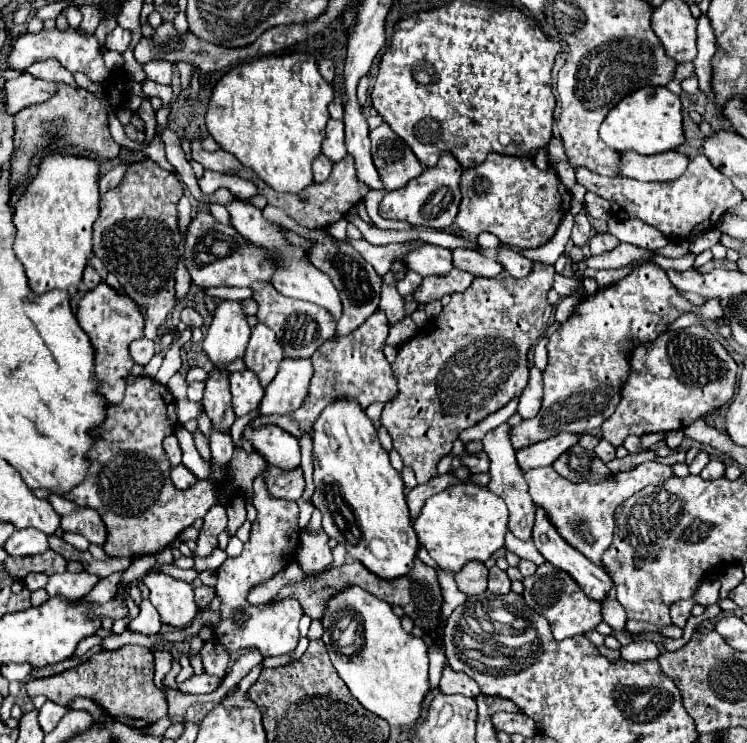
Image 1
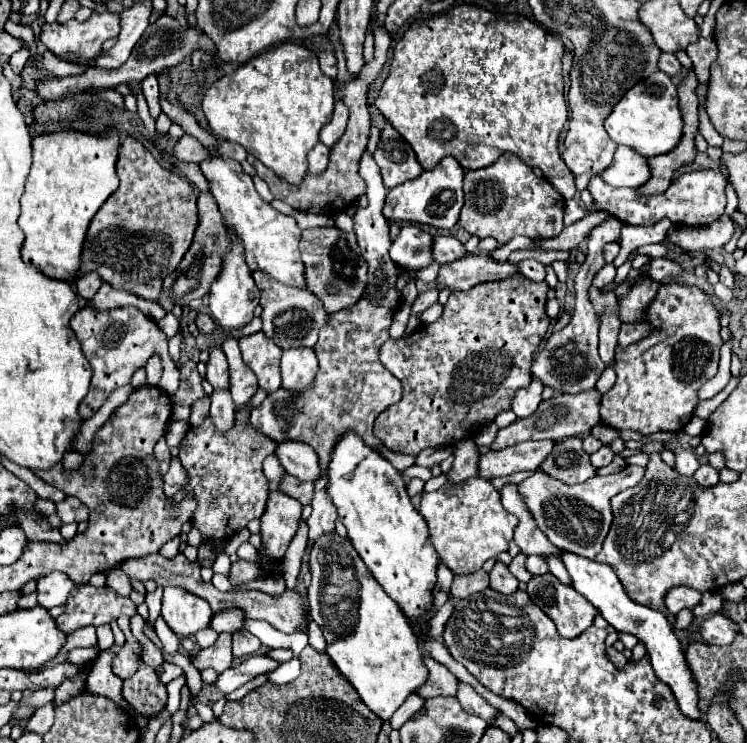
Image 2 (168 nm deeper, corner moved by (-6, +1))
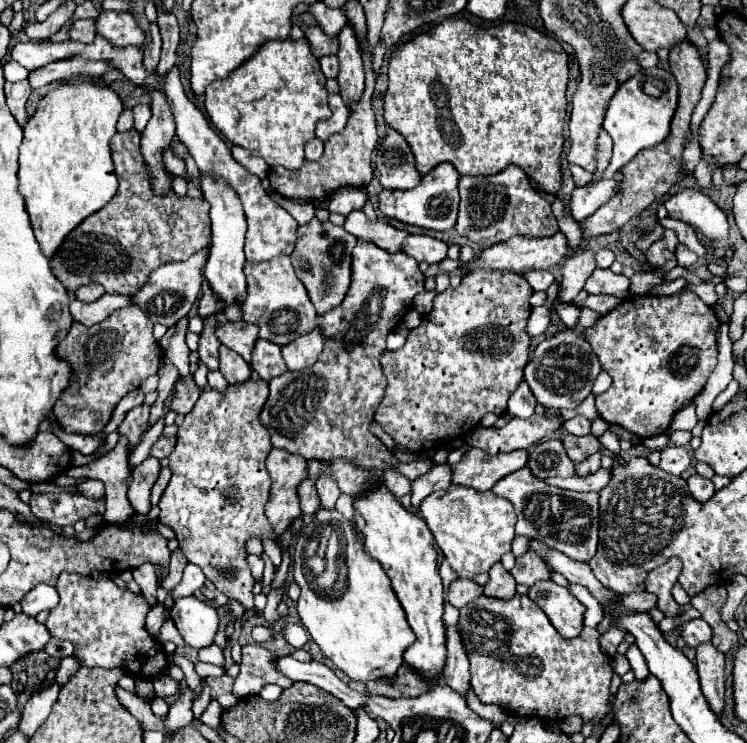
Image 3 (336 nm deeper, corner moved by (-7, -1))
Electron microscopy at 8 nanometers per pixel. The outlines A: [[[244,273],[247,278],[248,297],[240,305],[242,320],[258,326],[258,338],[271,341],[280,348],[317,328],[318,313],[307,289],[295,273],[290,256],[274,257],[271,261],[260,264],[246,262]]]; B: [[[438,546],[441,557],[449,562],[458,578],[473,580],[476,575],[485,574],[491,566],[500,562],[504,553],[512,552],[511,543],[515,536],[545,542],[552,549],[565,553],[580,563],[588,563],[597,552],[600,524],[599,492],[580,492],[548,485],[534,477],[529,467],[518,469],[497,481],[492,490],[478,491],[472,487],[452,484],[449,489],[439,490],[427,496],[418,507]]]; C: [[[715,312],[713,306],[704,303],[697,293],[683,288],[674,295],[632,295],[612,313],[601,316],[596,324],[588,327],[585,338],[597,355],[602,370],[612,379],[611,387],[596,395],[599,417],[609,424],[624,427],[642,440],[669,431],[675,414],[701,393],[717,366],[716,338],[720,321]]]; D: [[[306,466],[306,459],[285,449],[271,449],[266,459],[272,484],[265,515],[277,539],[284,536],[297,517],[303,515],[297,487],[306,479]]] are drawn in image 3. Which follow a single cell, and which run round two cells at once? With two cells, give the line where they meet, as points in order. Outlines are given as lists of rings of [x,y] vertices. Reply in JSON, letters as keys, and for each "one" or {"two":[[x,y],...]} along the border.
{"A":"one","B":{"two":[[491,490],[507,500],[513,507],[516,515],[516,535]]},"C":"one","D":"one"}

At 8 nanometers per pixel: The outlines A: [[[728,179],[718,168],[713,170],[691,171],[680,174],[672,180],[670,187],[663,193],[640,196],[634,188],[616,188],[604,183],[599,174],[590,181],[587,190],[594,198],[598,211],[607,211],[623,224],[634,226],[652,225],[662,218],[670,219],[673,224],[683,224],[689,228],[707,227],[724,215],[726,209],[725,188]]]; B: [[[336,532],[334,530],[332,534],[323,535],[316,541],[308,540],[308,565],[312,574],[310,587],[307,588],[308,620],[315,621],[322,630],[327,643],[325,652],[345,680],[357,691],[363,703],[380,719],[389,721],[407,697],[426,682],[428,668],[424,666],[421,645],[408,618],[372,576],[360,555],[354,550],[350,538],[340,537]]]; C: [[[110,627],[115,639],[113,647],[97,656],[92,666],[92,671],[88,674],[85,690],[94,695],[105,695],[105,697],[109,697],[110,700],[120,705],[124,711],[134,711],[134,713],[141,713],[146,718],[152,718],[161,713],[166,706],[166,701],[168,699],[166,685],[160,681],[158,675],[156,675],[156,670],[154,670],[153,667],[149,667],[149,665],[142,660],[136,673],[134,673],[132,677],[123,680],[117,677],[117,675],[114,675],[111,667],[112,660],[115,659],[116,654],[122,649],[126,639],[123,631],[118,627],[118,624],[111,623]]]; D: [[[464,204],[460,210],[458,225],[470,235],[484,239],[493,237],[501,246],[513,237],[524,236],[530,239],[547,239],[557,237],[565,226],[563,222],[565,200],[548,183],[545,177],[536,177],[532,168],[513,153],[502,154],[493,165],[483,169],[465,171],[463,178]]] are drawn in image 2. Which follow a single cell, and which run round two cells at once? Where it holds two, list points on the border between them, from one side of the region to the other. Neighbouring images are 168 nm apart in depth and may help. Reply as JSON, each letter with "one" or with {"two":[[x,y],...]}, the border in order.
{"A":"one","B":"one","C":{"two":[[124,680],[121,689],[122,697],[132,710]]},"D":"one"}

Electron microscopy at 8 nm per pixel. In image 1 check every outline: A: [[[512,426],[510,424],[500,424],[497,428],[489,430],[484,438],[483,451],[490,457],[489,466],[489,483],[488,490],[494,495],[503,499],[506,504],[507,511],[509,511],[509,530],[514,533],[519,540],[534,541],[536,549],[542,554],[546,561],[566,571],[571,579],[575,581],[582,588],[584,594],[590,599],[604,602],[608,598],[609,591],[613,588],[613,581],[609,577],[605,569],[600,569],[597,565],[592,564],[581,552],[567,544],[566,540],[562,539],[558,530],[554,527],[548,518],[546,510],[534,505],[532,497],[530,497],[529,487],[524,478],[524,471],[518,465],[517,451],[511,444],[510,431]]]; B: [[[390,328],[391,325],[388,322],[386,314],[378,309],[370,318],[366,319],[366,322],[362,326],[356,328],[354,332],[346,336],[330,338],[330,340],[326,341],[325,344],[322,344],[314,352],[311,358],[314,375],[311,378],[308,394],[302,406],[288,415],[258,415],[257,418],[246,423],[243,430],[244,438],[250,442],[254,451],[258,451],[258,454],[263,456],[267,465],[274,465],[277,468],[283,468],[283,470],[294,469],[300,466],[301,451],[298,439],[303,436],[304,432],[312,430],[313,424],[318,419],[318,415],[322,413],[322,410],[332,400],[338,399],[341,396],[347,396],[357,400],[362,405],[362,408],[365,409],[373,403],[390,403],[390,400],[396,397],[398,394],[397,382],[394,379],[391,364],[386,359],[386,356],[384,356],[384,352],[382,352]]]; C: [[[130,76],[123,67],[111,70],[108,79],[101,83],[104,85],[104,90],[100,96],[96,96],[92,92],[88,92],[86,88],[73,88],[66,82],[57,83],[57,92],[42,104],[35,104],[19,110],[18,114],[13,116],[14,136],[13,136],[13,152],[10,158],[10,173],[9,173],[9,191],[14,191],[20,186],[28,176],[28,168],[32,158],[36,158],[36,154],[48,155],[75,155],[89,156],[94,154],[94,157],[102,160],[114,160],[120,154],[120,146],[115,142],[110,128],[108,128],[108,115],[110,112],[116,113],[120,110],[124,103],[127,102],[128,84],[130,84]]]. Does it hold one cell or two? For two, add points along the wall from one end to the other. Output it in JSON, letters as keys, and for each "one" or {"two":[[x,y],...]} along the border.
{"A":{"two":[[536,506],[534,508],[532,538]]},"B":{"two":[[254,419],[252,422],[254,426],[272,423],[282,427],[298,438]]},"C":"one"}

